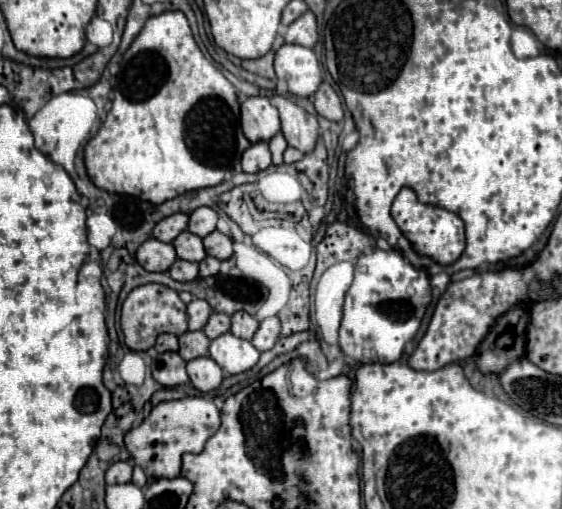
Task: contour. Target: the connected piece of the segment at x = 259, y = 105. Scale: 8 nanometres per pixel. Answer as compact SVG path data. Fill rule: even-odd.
M247 98L241 104L241 126L251 142L271 140L281 130L279 112L271 106L269 98Z

